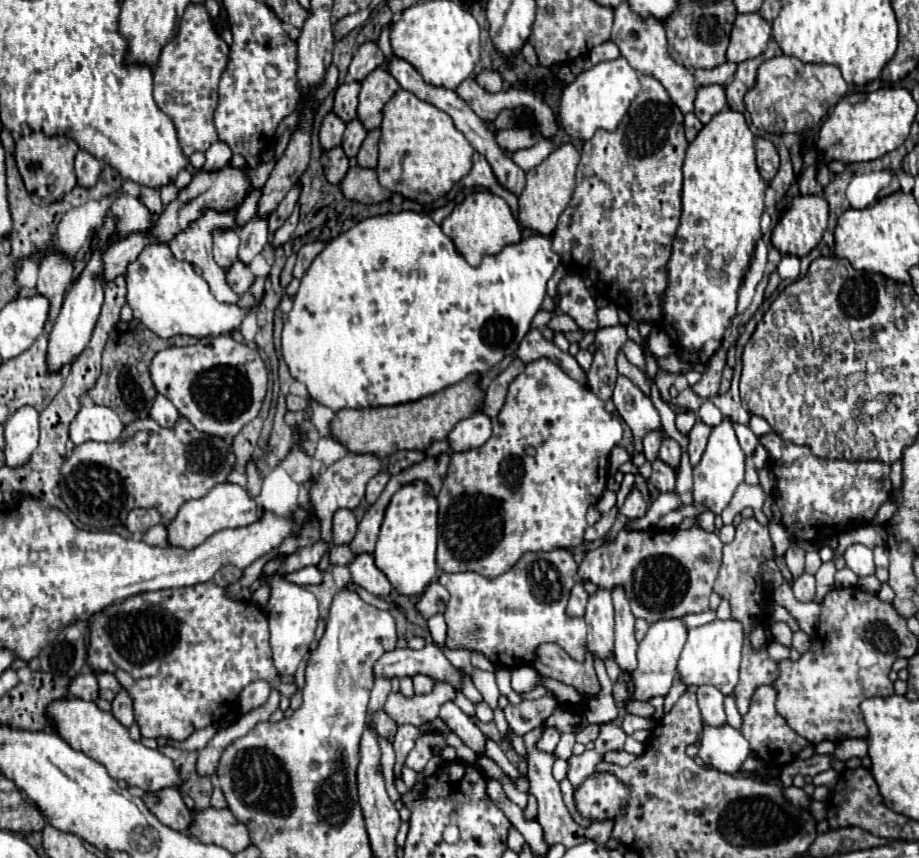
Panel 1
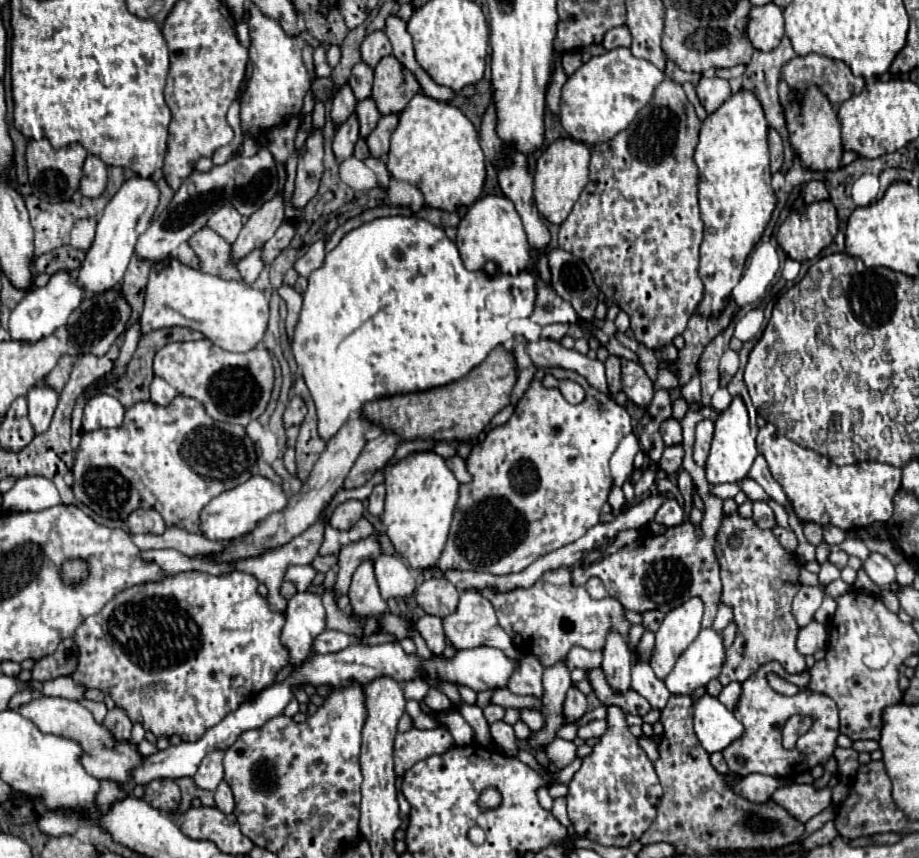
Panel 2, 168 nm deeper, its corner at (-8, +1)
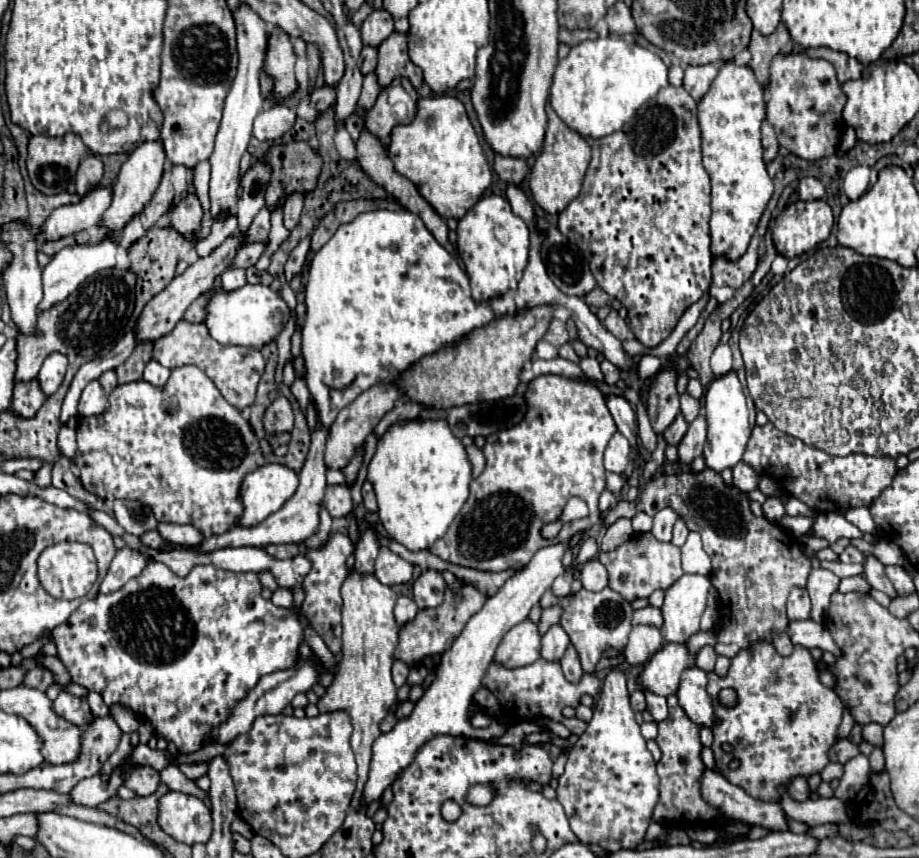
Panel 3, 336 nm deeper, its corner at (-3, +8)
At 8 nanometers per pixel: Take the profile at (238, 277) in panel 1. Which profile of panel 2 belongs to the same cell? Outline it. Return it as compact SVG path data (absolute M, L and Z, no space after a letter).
M203 226L199 232L195 232L195 236L191 236L191 240L187 240L187 244L197 254L199 268L205 274L213 274L225 280L241 278L235 264L229 258L231 246L217 232L211 232L211 228Z

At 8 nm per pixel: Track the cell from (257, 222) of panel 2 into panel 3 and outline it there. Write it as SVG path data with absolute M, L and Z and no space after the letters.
M236 231L236 233L228 235L226 241L218 249L214 249L206 257L200 257L196 263L188 265L188 269L182 275L176 275L174 281L170 281L166 285L166 289L162 289L156 297L152 297L138 319L138 327L136 327L138 341L156 341L158 337L170 333L176 327L176 323L182 319L184 311L192 305L192 301L196 301L200 297L200 293L204 293L206 289L210 289L214 285L214 281L224 273L224 269L234 261L234 257L236 257L238 249L242 247L242 243L246 241L246 237L248 237L246 231Z

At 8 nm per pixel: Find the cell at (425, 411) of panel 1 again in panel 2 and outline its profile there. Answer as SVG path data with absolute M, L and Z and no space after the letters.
M503 346L495 348L483 364L475 366L467 376L423 392L395 394L385 396L365 404L365 418L373 422L381 422L385 430L397 432L403 440L411 438L433 438L433 440L469 440L487 432L491 420L497 412L501 412L511 398L511 390L517 380L517 362L513 352Z

